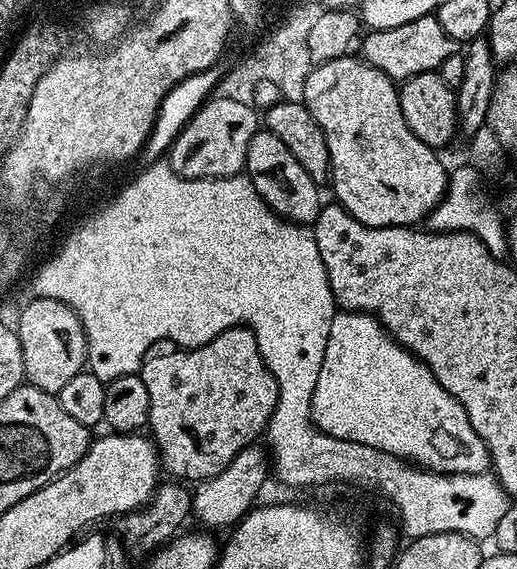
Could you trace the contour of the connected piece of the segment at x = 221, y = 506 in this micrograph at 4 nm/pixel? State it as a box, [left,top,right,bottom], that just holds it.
[192,445,271,533]

